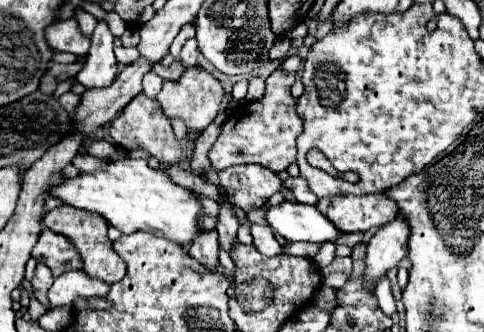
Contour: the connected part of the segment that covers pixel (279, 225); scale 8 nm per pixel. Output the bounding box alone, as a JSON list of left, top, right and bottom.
[264,201,342,243]

